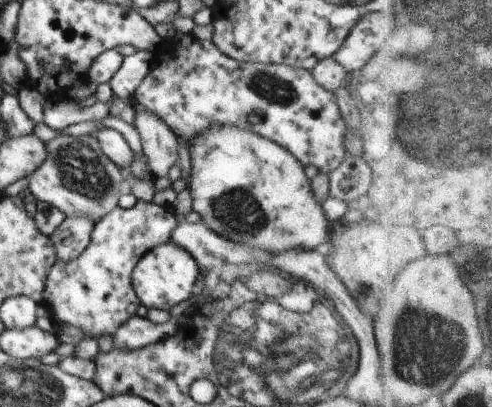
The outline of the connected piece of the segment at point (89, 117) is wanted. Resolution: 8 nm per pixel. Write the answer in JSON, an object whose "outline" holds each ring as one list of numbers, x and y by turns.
{"outline":[[62,98,48,102,43,107,43,123,57,132,82,121,101,121,109,115,109,106,99,101,94,106,84,106,83,101]]}

